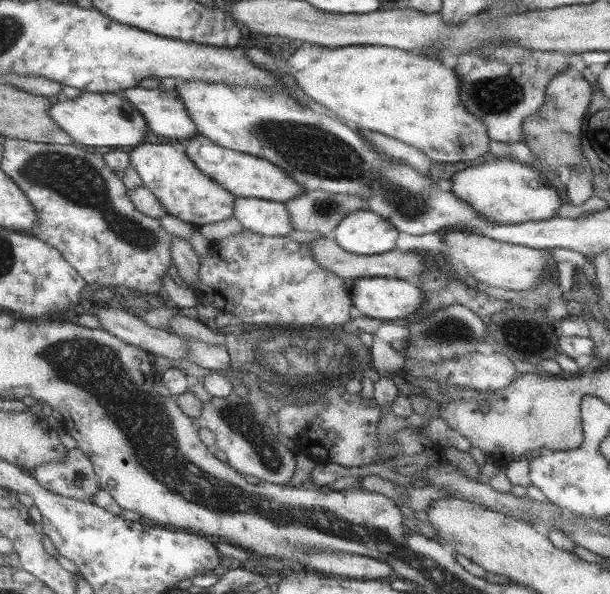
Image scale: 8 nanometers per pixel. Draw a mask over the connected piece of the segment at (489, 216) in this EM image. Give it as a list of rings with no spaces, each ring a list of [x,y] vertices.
[[[492,161],[482,163],[478,167],[468,167],[464,171],[458,171],[451,177],[451,192],[462,201],[469,203],[472,209],[486,221],[498,225],[516,225],[525,221],[547,220],[555,216],[556,210],[562,205],[562,200],[556,192],[554,185],[548,185],[545,175],[536,170],[531,164],[518,161]]]

